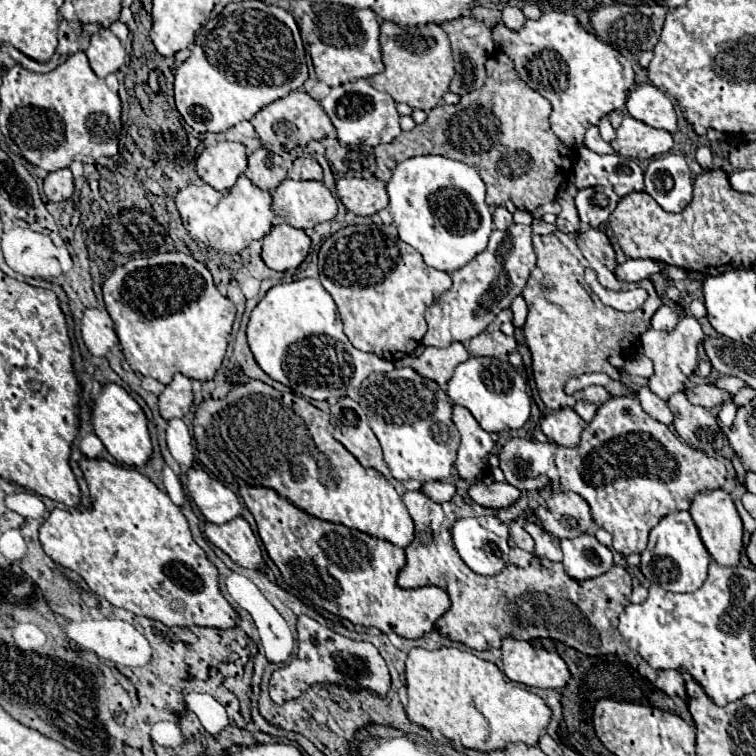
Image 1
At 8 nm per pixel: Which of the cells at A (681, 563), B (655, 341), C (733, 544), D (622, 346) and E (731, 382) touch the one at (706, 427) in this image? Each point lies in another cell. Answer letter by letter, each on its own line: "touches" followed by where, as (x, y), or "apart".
A: apart
B: touches (674, 393)
C: apart
D: apart
E: apart

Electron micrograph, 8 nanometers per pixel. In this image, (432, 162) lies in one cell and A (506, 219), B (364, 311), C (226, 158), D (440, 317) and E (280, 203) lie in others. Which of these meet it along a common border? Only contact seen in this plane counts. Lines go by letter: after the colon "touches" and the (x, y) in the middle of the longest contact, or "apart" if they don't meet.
A: touches (492, 218)
B: touches (418, 252)
C: apart
D: touches (475, 255)
E: apart

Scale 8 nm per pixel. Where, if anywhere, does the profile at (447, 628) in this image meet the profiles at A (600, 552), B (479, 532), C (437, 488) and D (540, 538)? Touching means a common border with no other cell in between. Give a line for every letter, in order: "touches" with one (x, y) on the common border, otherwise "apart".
A: touches (583, 579)
B: touches (464, 561)
C: touches (433, 499)
D: touches (548, 560)

